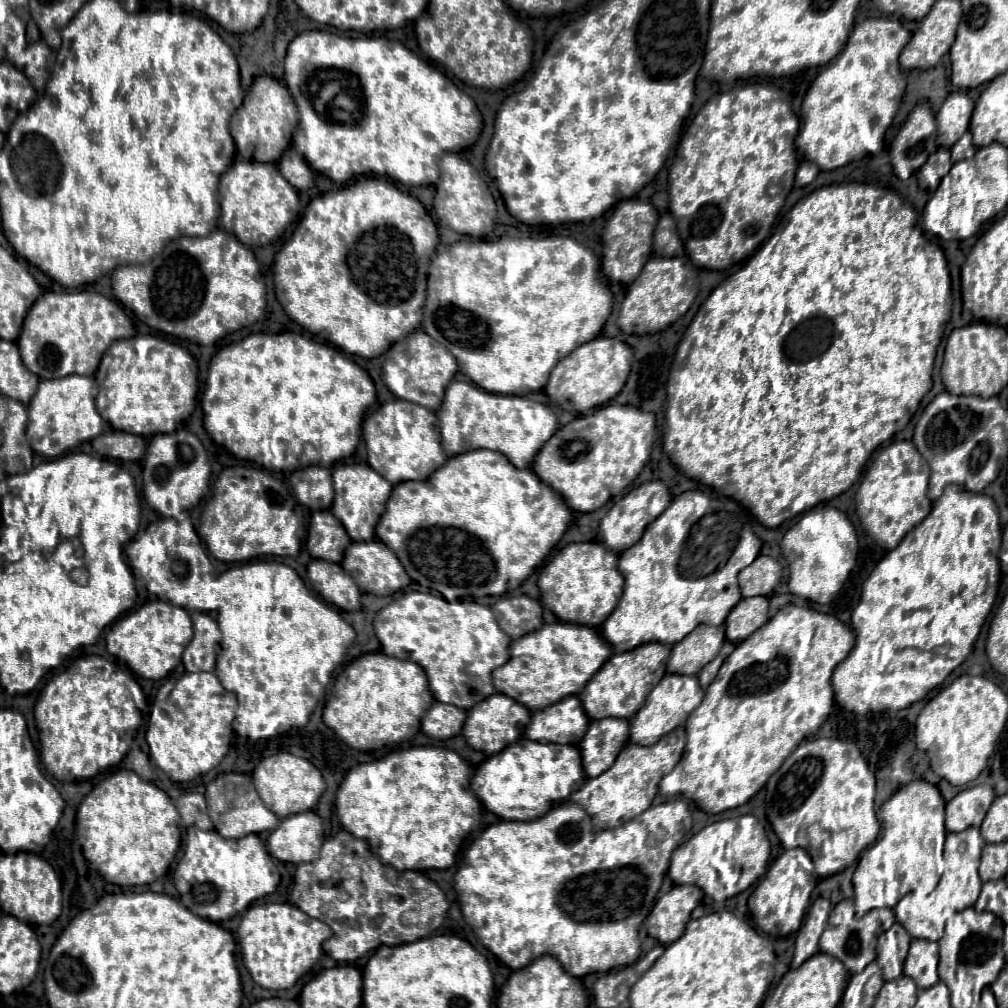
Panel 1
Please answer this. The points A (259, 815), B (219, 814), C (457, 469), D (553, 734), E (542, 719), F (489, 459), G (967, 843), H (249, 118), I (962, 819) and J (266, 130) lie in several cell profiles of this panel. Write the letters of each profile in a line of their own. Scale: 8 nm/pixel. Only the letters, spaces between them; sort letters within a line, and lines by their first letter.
A B
C F
D E
G
H J
I

